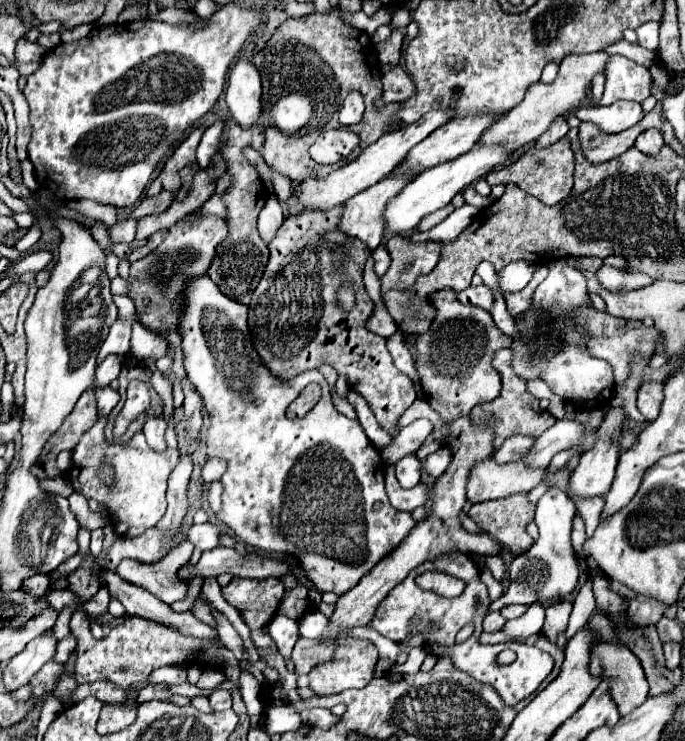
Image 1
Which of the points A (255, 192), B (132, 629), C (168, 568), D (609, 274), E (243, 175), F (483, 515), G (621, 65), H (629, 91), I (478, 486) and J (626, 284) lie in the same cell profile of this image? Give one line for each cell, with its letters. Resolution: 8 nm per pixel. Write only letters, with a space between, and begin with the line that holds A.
A E
B
C
D J
F
G H
I

